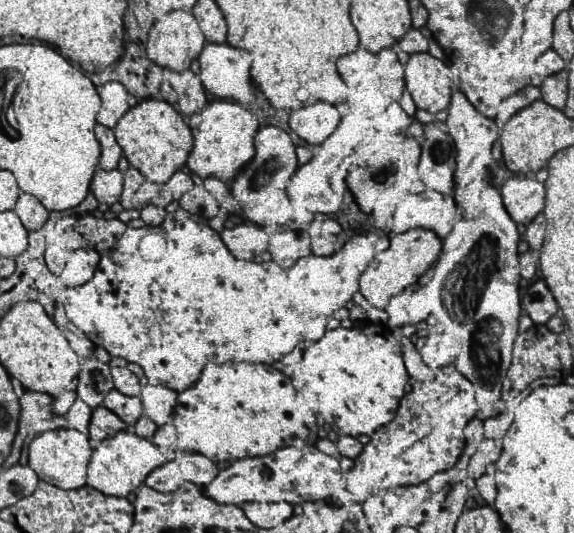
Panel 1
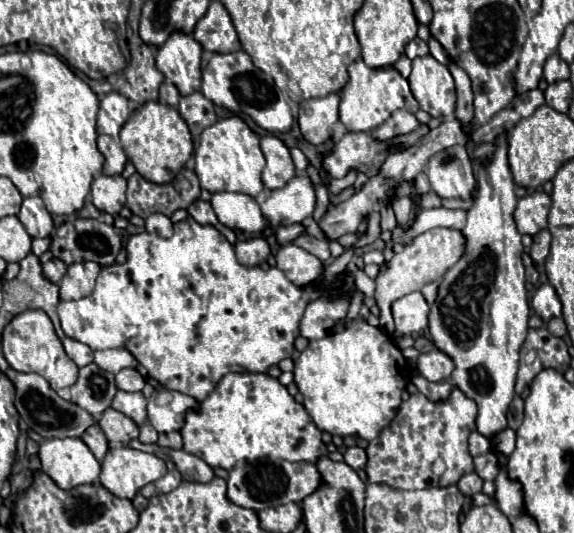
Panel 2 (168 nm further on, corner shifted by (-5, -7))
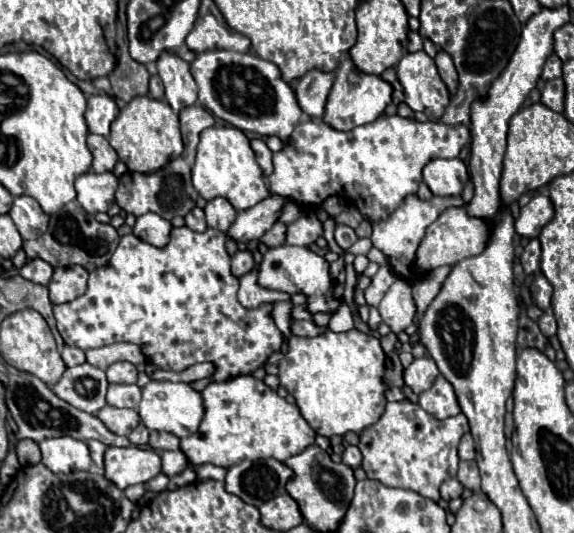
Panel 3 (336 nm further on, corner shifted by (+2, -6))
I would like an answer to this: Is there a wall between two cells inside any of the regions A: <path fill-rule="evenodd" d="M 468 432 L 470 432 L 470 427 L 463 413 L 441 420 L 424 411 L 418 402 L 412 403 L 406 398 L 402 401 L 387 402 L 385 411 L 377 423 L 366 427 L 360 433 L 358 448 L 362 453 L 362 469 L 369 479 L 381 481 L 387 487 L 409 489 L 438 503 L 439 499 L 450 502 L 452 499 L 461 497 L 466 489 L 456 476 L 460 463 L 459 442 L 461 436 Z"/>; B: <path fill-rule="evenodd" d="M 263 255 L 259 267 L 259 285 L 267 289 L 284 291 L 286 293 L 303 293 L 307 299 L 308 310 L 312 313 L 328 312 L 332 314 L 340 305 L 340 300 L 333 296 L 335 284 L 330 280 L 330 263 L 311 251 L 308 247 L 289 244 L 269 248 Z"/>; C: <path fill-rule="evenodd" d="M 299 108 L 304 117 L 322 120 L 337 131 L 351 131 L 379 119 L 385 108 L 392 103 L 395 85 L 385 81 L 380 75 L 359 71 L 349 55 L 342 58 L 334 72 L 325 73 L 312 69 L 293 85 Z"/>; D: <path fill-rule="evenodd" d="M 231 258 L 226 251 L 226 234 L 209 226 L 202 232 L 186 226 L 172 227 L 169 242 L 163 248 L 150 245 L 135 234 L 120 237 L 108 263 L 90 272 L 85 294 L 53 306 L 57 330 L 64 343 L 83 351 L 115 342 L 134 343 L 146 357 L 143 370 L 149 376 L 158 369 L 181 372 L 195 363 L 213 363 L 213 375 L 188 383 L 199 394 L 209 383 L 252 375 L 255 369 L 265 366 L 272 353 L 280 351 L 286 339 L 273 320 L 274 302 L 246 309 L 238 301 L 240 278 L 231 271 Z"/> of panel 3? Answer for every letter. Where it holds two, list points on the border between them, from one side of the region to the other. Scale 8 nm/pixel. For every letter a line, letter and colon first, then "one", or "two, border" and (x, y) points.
A: two, border (455, 477), (447, 478), (439, 486), (441, 498)
B: one
C: two, border (334, 72), (334, 79), (324, 104), (322, 119)
D: one

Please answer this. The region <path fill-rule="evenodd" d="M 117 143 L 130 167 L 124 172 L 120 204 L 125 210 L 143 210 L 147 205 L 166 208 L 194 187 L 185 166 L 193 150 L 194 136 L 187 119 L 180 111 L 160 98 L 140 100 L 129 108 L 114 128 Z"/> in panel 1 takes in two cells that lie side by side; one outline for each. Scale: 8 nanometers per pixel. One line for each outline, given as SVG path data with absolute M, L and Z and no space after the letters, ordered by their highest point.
M160 98L140 100L129 108L115 126L114 135L130 166L159 185L167 183L177 171L185 170L194 146L194 136L185 116Z
M130 166L124 172L123 192L119 201L123 209L138 212L150 204L166 208L171 202L178 202L183 193L193 187L192 176L185 170L177 171L167 183L159 185L147 180L140 171Z

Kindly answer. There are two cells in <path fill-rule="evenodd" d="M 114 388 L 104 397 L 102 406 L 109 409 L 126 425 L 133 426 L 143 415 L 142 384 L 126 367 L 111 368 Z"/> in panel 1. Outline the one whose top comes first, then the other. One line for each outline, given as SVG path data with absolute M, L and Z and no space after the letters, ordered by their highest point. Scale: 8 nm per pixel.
M126 367L111 368L112 381L114 388L128 397L140 397L142 384L140 380Z
M115 388L104 397L102 406L117 415L129 427L144 414L140 397L128 397Z

